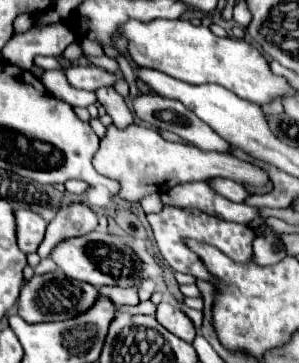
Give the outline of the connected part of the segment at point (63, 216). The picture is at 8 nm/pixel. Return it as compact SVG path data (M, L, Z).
M72 202L64 208L60 208L56 218L48 224L46 238L38 246L38 256L48 258L54 244L58 244L66 238L72 238L72 236L84 236L84 234L92 232L96 226L98 226L98 218L86 204Z

